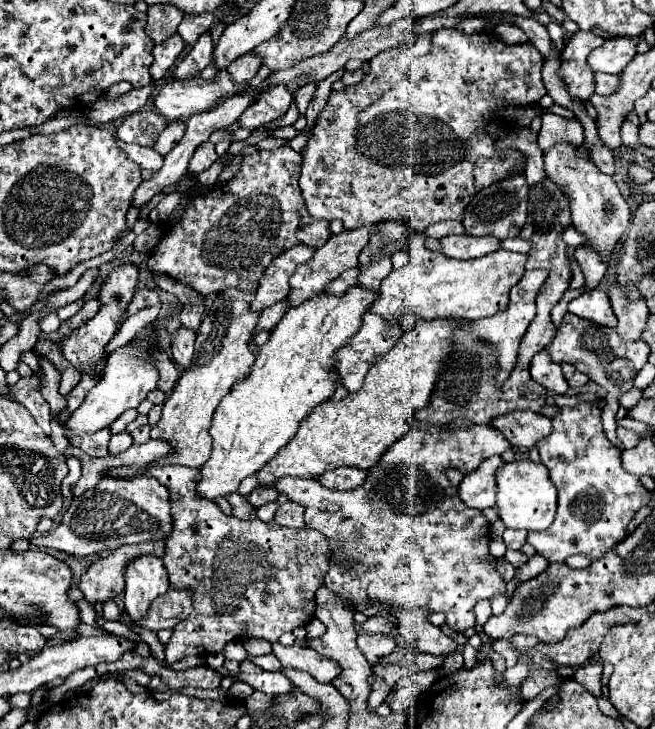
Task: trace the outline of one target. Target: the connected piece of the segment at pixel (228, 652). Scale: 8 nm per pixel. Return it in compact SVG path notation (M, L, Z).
M236 641L229 642L225 646L223 654L226 659L236 660L238 662L242 662L248 657L248 653L244 649L243 645Z

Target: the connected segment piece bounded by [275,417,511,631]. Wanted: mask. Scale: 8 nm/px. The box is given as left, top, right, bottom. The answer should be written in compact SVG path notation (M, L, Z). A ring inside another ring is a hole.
M409 417L409 433L395 441L387 453L367 471L364 485L353 491L331 491L319 485L315 479L301 481L297 477L283 477L275 483L279 493L287 493L291 501L305 507L305 523L329 541L329 571L325 573L325 585L333 593L347 597L355 603L361 599L375 599L407 609L429 609L447 615L447 625L453 631L475 627L473 607L481 599L491 599L495 593L505 593L505 581L497 573L493 557L489 557L489 521L481 511L467 507L457 493L455 485L449 485L445 469L461 469L463 475L473 473L487 457L501 455L511 445L501 431L491 425L473 425L469 421L449 423L453 429L429 429L419 419ZM341 559L349 561L351 577L343 577Z

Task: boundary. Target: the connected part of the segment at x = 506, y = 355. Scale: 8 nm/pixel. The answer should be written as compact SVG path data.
M543 269L525 271L523 279L511 289L511 303L509 303L509 307L507 307L503 313L497 313L497 315L493 315L493 317L479 319L479 321L465 322L465 325L463 325L465 331L477 333L479 337L483 337L483 339L491 345L491 349L495 349L495 351L499 353L501 371L499 371L499 375L497 375L497 385L501 385L501 383L509 377L509 373L511 373L511 369L513 369L513 365L515 365L519 343L521 343L523 335L527 333L529 323L531 323L533 317L535 317L535 297L537 297L541 285L545 283L545 279L547 279L547 271L543 271Z

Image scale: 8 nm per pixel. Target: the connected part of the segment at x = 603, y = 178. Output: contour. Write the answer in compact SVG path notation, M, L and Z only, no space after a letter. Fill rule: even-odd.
M565 143L555 145L551 151L545 153L545 171L547 177L557 181L567 193L571 203L573 227L585 237L583 247L593 247L593 251L601 253L601 261L609 265L611 253L629 225L629 217L631 217L629 203L621 195L613 177L601 173L589 159L579 159L575 151L577 149L573 145L565 145Z

